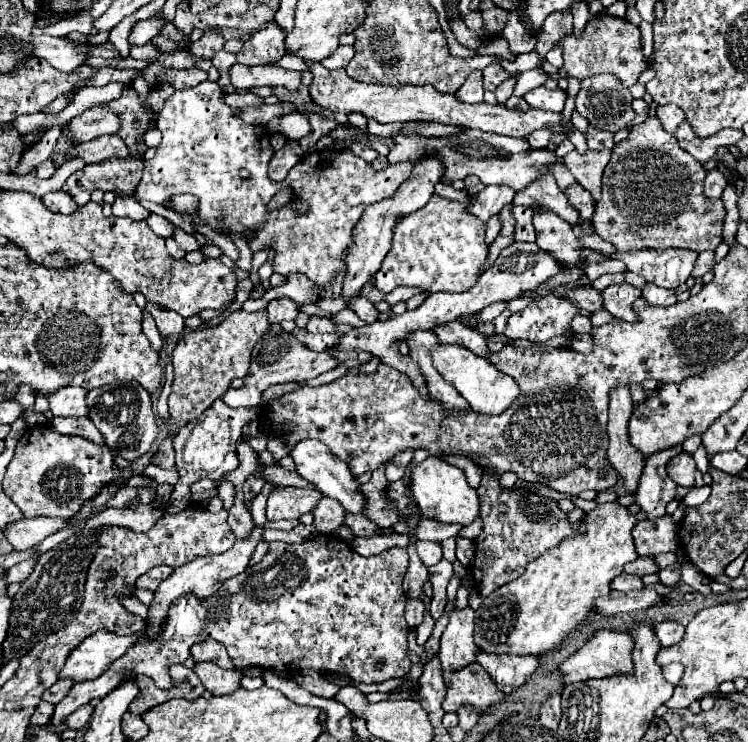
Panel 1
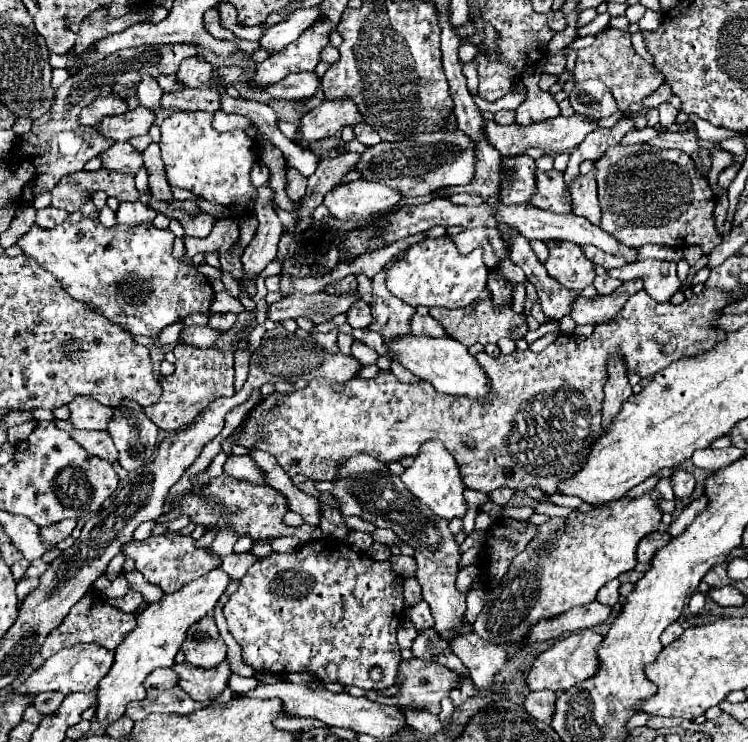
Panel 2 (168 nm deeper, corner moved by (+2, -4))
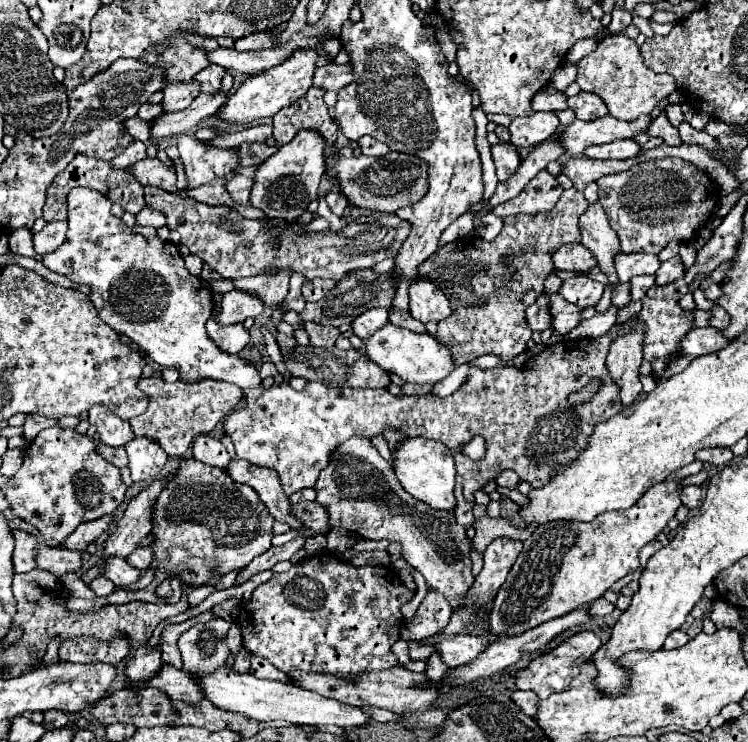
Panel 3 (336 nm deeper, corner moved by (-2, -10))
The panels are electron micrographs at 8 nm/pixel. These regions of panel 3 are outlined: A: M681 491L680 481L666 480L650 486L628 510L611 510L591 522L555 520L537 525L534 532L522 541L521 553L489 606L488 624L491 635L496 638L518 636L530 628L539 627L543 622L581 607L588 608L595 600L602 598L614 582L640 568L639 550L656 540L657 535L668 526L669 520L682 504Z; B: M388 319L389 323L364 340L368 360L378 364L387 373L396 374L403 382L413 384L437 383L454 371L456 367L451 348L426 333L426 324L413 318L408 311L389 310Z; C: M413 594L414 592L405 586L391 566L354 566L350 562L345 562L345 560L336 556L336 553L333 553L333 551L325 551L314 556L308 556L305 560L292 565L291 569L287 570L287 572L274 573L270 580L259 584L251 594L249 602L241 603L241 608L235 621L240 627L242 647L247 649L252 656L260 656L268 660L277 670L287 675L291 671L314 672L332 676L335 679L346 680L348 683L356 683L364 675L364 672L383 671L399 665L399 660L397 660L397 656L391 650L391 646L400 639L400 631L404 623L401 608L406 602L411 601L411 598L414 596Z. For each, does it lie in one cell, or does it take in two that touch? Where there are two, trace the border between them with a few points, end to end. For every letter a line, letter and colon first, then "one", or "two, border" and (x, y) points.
A: one
B: two, border (389, 323), (399, 325), (416, 333), (426, 333)
C: one

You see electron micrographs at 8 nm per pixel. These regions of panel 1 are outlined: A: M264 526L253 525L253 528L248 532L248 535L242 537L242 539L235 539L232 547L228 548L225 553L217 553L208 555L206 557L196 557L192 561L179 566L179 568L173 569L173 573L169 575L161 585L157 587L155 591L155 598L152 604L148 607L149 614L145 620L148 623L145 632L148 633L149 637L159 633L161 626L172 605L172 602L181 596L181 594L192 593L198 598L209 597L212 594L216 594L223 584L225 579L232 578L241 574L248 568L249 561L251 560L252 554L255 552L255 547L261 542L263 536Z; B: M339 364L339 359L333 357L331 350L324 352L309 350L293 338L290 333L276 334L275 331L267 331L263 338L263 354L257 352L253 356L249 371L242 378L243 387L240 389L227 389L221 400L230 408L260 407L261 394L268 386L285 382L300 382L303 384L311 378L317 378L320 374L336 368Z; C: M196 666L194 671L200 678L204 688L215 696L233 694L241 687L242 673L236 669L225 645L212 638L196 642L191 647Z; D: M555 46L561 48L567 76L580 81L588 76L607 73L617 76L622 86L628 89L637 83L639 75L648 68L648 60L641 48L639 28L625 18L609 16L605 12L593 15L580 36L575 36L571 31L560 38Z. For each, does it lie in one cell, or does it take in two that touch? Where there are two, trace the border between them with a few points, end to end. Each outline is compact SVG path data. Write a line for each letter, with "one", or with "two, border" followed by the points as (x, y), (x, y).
A: one
B: one
C: two, border (196, 663), (207, 660), (223, 668), (235, 669)
D: one

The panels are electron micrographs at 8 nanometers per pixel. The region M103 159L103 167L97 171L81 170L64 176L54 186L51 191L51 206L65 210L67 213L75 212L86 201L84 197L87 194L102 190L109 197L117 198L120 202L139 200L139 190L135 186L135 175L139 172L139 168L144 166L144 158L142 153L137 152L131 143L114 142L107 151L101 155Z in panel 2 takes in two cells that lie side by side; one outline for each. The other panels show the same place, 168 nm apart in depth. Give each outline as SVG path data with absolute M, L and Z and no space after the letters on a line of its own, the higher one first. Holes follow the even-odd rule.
M114 142L107 151L101 155L103 167L135 176L139 168L144 166L142 153L137 152L131 143Z
M101 167L97 171L81 170L64 176L51 191L51 206L75 212L86 201L87 194L102 190L120 202L139 200L135 176Z

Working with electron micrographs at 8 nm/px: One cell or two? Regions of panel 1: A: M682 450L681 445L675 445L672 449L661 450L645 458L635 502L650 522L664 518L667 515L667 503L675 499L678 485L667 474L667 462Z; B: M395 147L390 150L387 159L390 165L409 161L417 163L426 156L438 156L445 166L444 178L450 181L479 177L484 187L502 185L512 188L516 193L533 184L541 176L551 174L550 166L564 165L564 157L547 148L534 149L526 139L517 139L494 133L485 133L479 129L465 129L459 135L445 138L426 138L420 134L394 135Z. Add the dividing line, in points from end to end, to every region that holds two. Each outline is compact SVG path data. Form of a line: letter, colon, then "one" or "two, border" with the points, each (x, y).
A: one
B: one

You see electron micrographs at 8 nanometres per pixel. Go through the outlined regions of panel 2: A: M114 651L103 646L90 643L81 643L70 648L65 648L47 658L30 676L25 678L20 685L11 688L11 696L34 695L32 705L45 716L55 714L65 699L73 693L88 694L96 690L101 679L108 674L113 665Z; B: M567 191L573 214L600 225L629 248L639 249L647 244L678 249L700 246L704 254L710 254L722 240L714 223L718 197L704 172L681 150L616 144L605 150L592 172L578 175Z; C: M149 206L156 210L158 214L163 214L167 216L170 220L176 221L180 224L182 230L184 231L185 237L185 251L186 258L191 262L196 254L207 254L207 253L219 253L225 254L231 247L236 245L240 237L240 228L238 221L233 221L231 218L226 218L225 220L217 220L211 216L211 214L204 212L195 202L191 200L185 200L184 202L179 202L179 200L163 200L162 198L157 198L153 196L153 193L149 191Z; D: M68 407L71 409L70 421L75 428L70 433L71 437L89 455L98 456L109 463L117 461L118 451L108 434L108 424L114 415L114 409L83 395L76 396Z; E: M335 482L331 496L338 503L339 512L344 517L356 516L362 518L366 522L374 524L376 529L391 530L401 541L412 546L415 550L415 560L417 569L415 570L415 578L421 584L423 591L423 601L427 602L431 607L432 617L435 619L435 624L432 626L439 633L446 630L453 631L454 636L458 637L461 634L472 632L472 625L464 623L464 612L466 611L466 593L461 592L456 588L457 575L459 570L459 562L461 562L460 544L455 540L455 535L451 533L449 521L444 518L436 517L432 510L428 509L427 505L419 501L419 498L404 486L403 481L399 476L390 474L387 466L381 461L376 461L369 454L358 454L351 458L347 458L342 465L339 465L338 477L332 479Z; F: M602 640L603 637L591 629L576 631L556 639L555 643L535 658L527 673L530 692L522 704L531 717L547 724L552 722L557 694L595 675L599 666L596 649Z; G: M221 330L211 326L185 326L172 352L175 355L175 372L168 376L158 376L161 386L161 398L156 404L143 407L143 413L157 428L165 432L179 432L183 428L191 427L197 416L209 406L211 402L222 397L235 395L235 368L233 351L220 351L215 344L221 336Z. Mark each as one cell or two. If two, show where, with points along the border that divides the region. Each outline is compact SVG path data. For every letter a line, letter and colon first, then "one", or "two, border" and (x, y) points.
A: two, border (34, 695), (42, 691), (59, 691), (65, 695)
B: two, border (594, 168), (597, 199), (601, 212), (600, 224)
C: two, border (218, 220), (205, 237), (185, 237)
D: two, border (75, 429), (91, 430), (107, 431)
E: one
F: two, border (530, 691), (546, 688), (556, 694)
G: two, border (180, 342), (199, 347), (215, 347)

